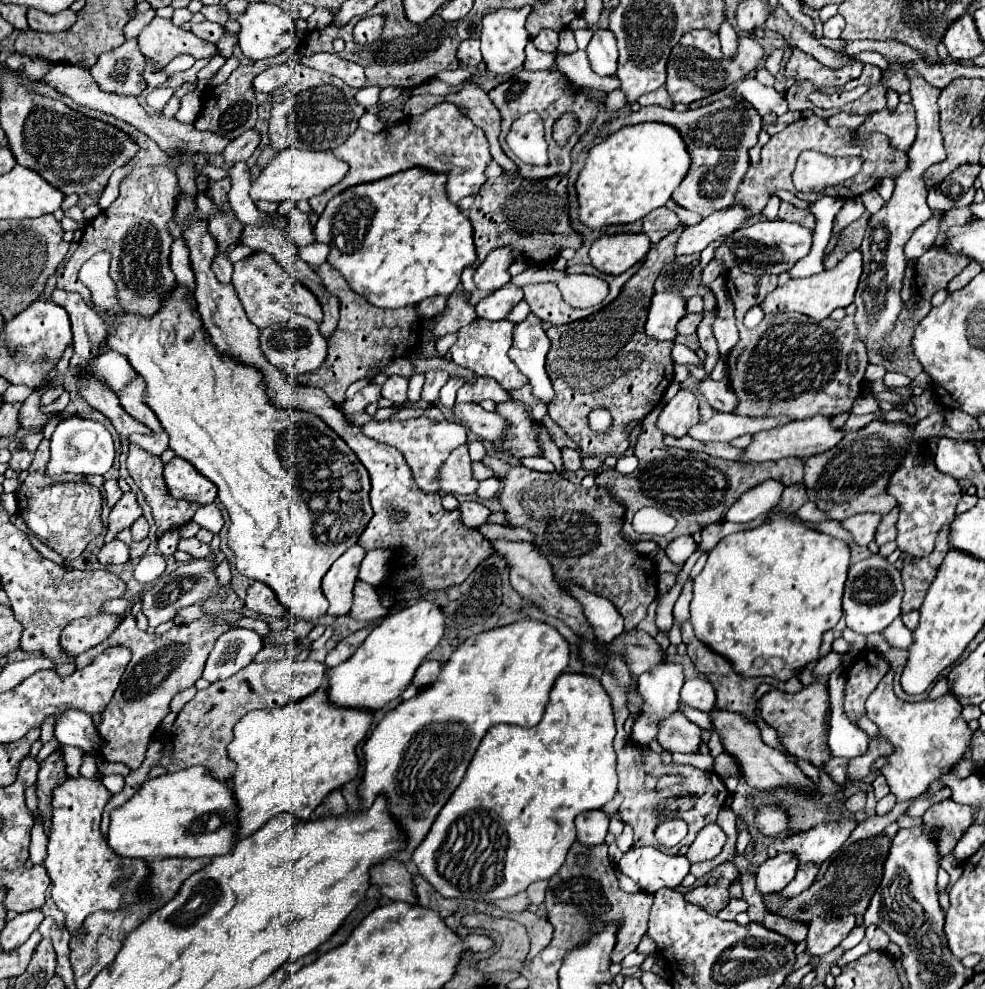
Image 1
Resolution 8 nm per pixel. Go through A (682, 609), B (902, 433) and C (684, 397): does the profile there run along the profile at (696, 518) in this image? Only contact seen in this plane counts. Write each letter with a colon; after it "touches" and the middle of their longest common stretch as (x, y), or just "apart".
A: apart
B: touches (803, 473)
C: touches (657, 422)

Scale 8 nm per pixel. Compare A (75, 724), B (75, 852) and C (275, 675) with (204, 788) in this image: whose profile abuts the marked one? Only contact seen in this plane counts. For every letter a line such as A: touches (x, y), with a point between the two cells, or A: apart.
A: apart
B: touches (120, 855)
C: touches (201, 767)

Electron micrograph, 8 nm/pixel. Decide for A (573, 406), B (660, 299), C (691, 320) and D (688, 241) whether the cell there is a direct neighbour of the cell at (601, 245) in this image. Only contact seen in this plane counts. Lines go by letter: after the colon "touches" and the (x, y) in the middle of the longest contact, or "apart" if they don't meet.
A: touches (646, 253)
B: apart
C: apart
D: apart

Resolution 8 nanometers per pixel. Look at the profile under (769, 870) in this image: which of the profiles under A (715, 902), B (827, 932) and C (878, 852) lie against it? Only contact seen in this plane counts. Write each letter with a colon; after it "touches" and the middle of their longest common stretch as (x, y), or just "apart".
A: apart
B: apart
C: touches (771, 892)

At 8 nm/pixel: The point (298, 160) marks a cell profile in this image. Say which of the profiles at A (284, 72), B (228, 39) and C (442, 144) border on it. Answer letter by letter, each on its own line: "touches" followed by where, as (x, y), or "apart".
A: apart
B: apart
C: touches (341, 180)

